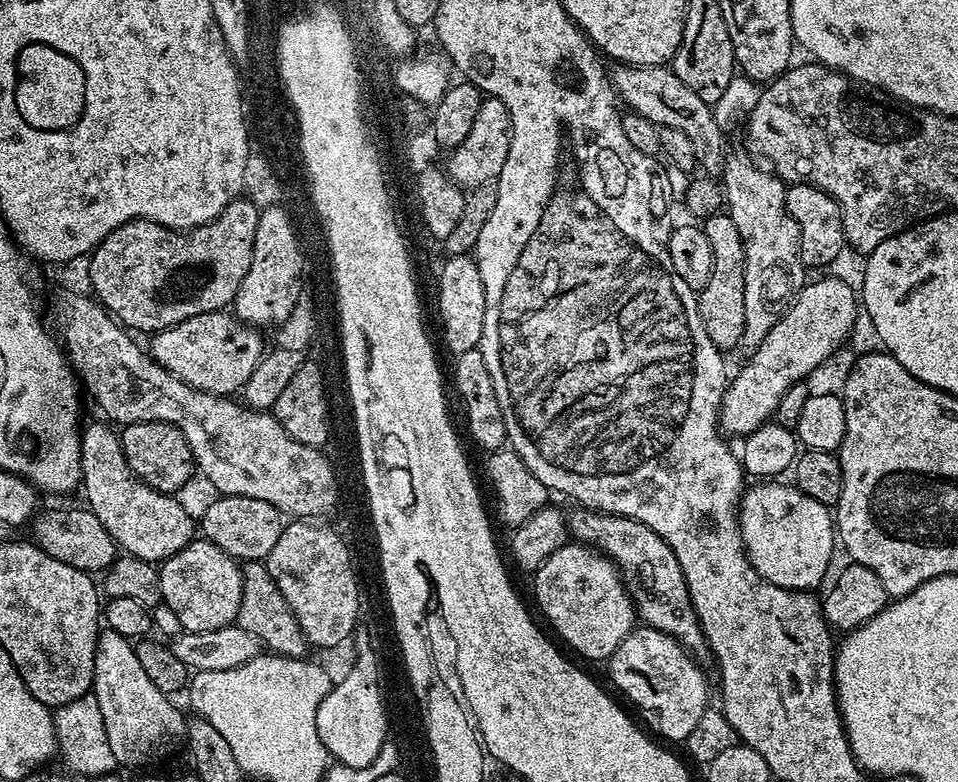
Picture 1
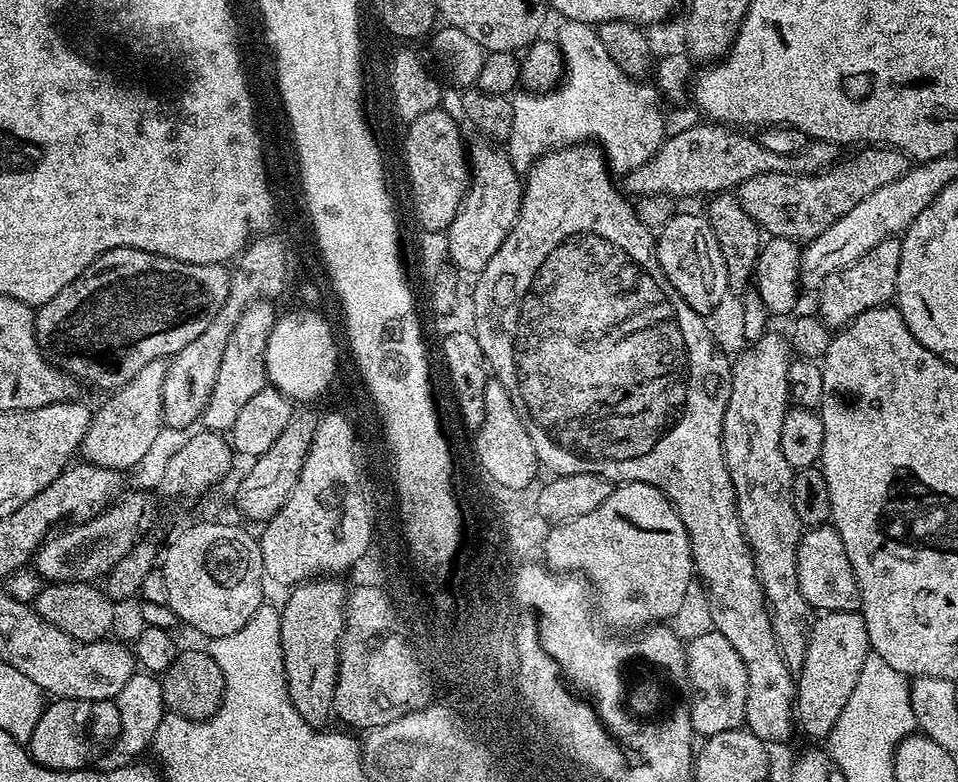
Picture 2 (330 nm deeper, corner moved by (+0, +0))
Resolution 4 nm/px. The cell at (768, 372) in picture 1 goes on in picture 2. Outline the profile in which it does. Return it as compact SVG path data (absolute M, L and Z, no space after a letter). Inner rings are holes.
M893 238L878 242L874 250L862 254L858 262L830 274L818 289L820 309L818 315L829 329L839 330L866 310L883 308L893 303L898 286L898 262L902 258L900 240Z

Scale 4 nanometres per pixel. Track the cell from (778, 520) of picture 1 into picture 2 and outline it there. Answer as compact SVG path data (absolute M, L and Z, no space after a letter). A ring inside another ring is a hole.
M810 528L801 535L796 555L796 570L798 590L802 598L806 598L809 609L819 610L821 613L854 612L859 609L858 582L854 578L850 558L846 558L846 546L842 546L842 538L836 533L835 528Z

